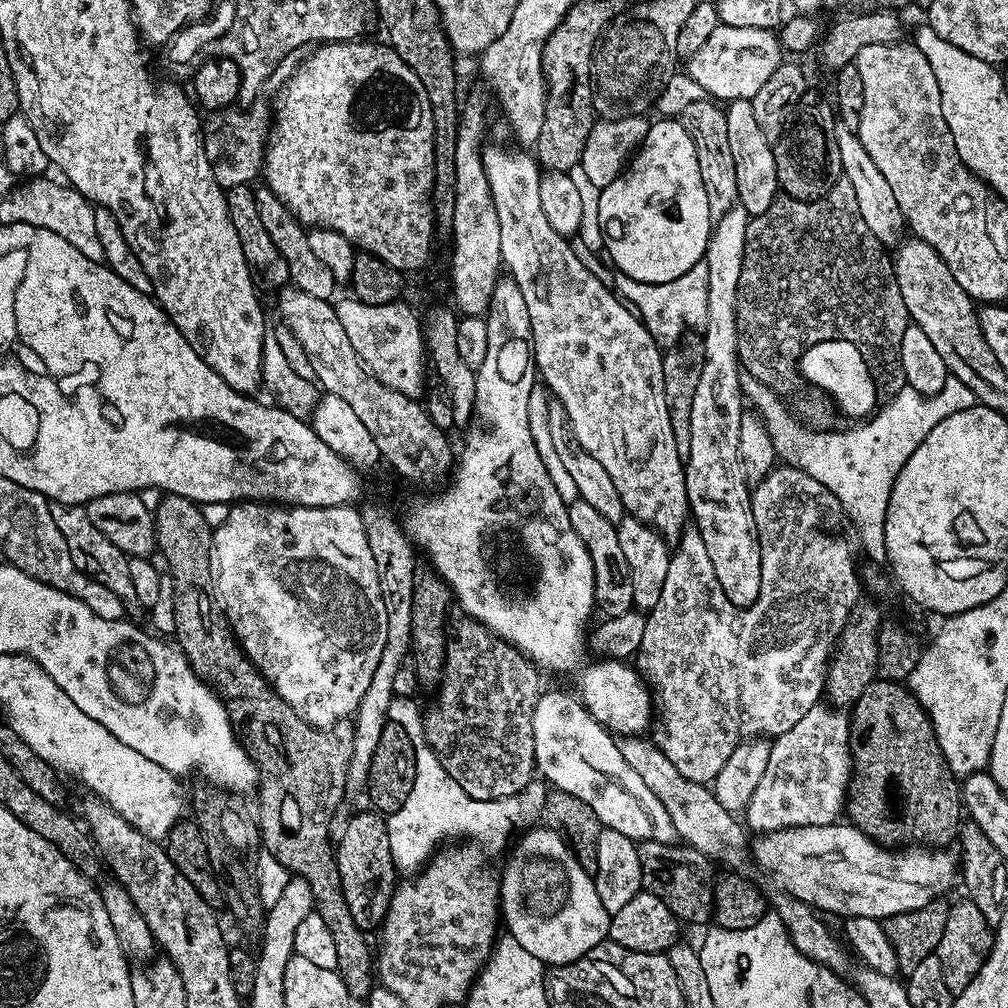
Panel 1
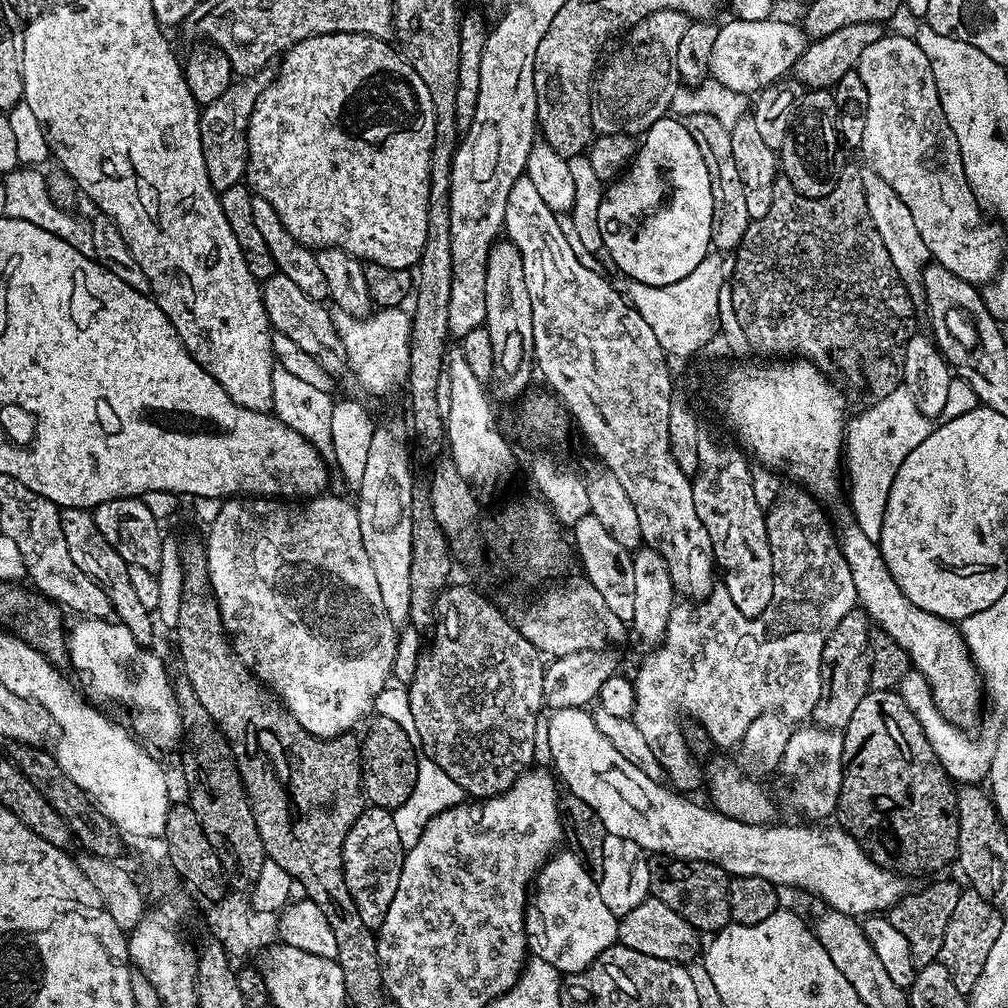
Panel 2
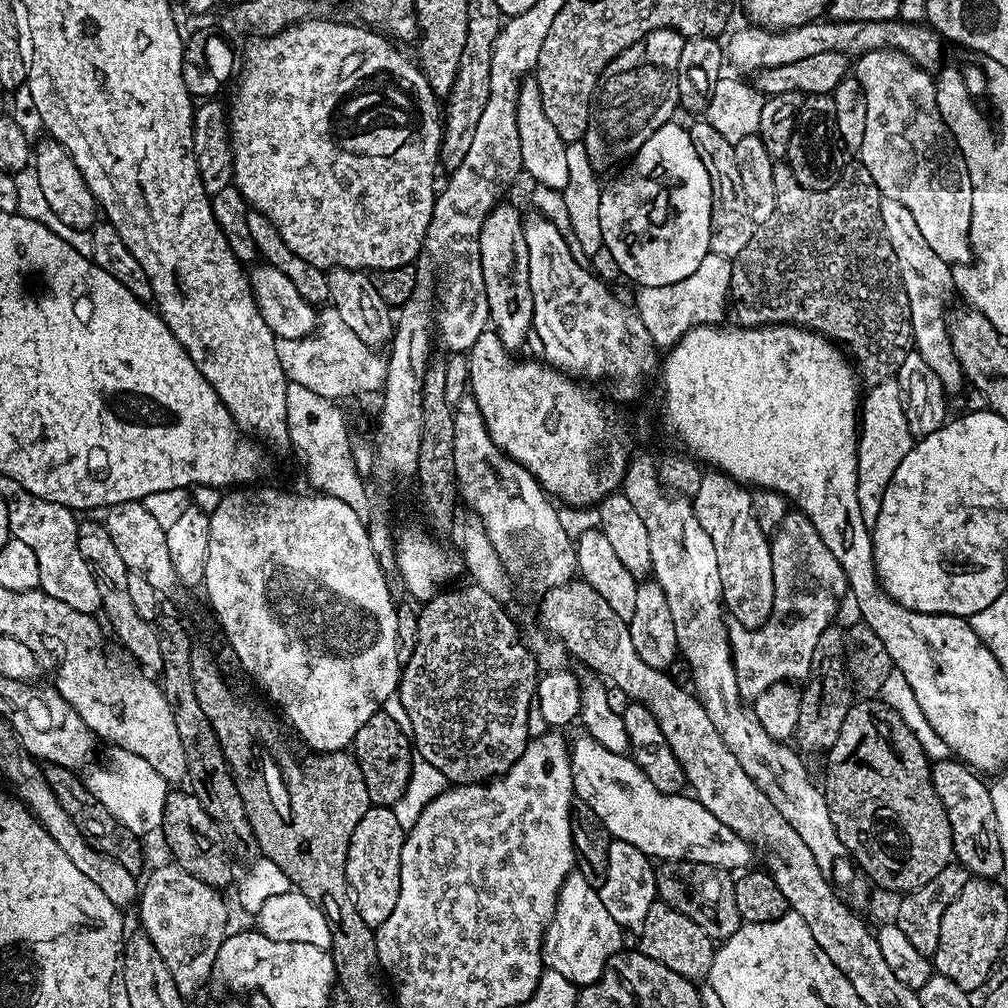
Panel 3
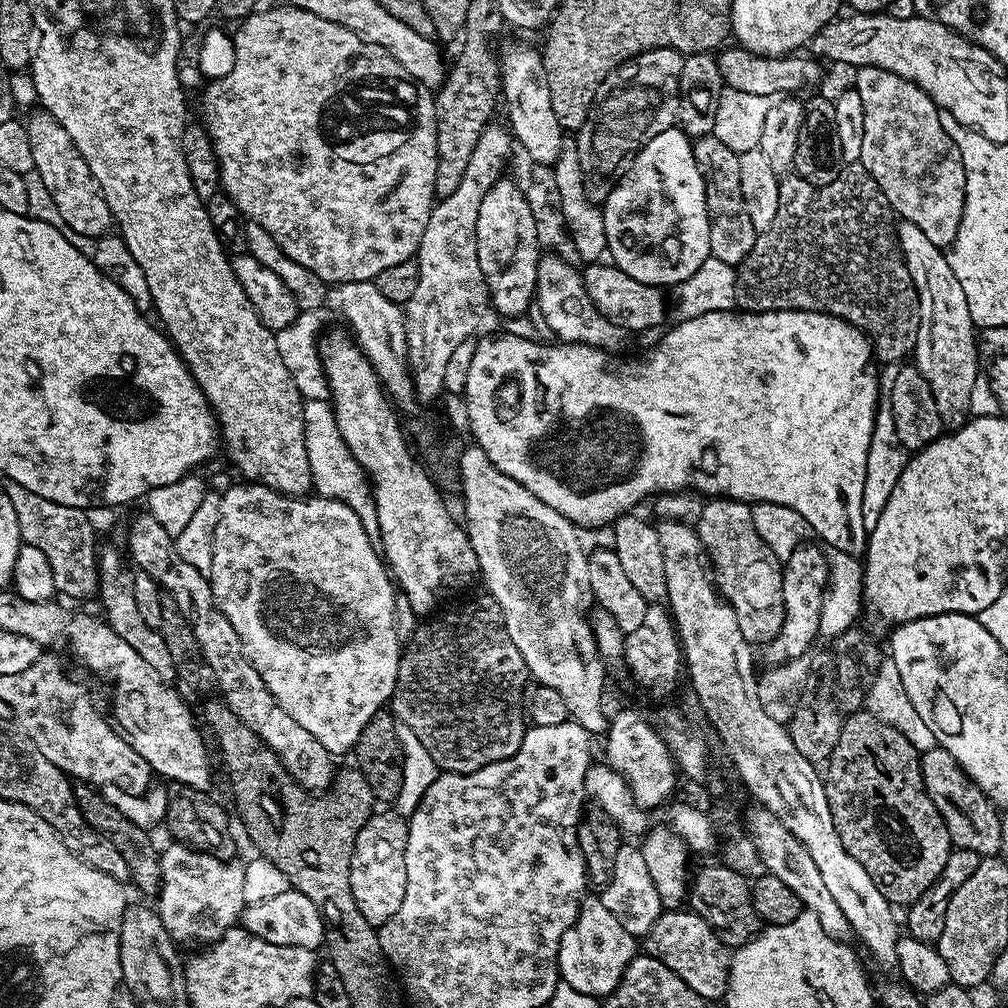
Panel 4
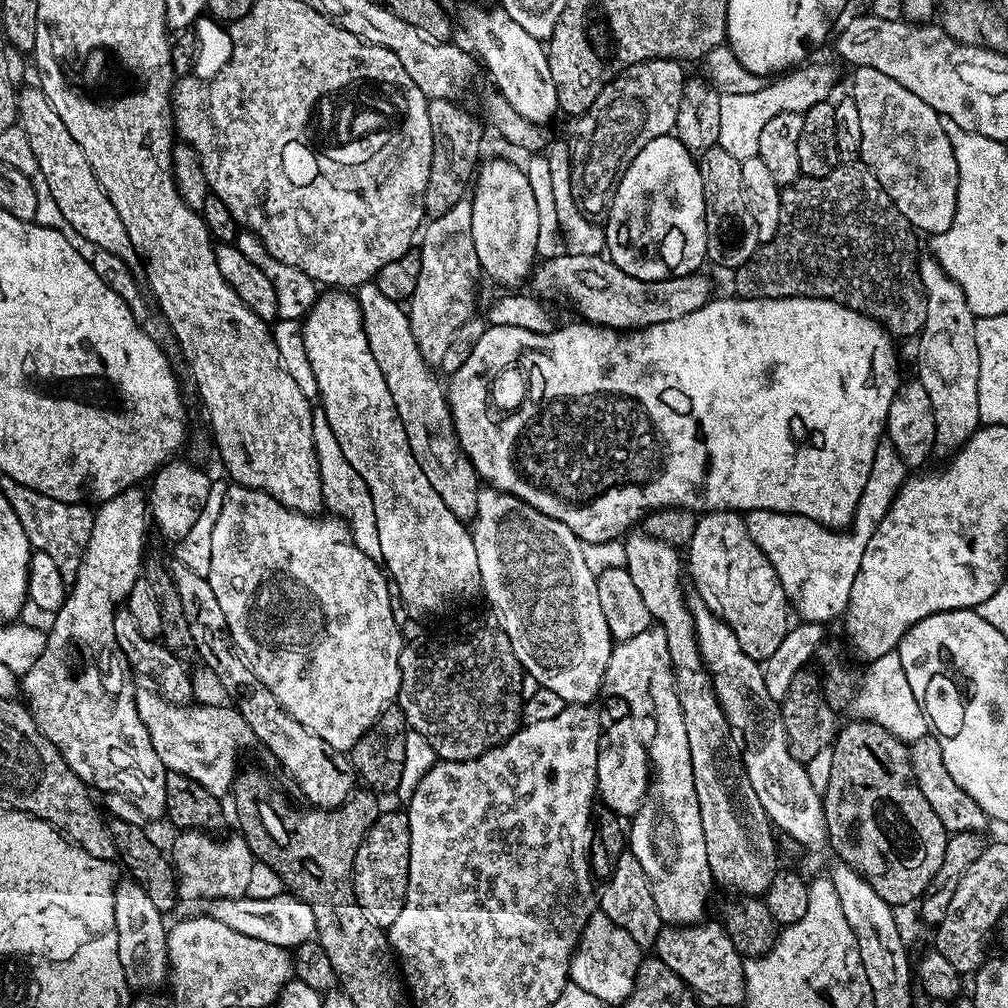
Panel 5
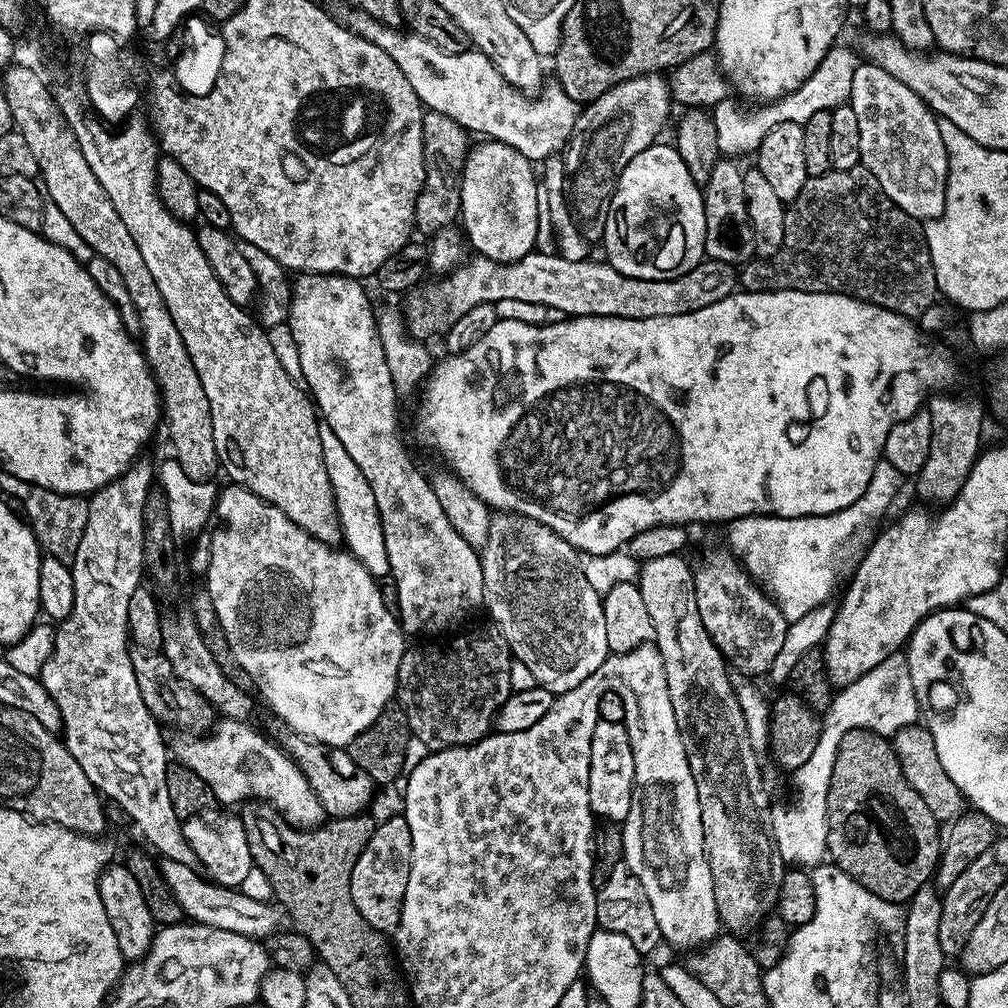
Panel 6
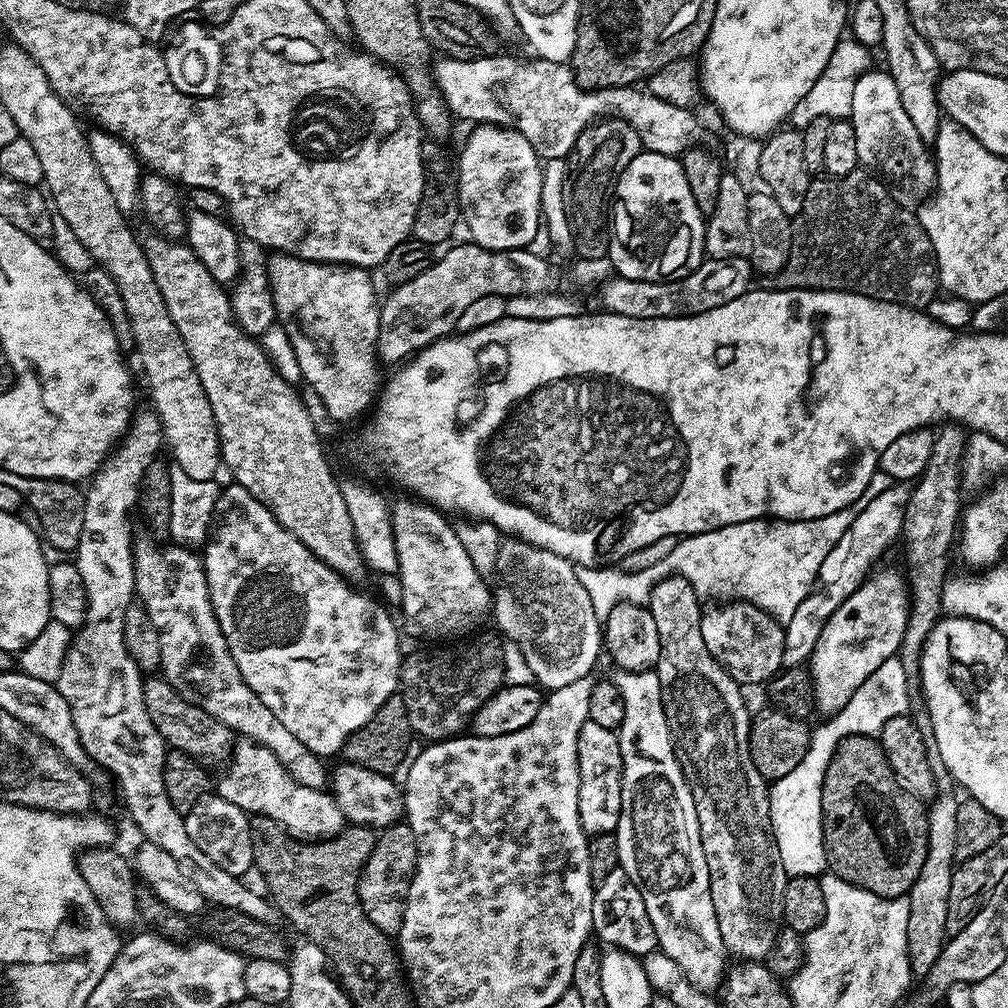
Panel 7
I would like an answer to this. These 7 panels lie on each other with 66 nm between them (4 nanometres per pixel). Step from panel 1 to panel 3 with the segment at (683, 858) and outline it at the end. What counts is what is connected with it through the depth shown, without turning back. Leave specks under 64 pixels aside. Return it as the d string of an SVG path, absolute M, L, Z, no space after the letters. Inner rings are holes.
M664 862L656 868L656 895L671 908L677 908L686 918L698 922L713 942L729 940L741 926L736 901L736 880L725 869L709 864Z

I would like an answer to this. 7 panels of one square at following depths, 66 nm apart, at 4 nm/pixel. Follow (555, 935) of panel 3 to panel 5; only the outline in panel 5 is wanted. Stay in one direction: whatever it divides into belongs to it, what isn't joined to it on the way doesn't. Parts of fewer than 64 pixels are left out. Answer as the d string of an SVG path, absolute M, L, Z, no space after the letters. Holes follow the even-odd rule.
M596 910L582 930L580 943L568 962L568 974L571 983L582 986L582 990L590 990L590 994L594 994L594 998L598 998L605 1006L620 1006L634 988L641 959L642 949L638 942L634 942L634 938L630 938L622 926L610 922L605 912Z

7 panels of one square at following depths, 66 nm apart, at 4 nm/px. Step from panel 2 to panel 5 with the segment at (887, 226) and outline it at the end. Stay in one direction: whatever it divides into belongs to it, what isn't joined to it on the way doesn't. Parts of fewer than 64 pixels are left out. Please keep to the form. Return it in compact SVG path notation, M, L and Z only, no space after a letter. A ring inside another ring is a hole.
M931 254L921 255L920 281L924 287L926 322L918 333L920 349L916 352L918 379L926 386L930 410L934 410L934 452L937 457L951 458L960 451L977 428L978 418L978 351L974 342L977 316L970 310L962 290L949 278Z

